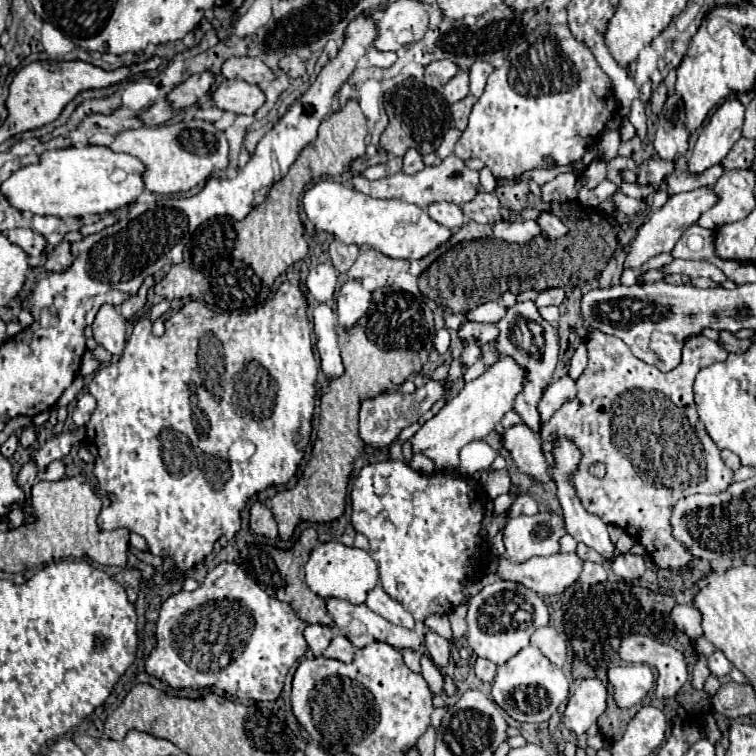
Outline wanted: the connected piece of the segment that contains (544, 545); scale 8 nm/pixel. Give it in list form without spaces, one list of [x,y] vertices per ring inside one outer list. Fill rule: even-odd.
[[[536,513],[532,517],[512,517],[504,527],[504,547],[512,561],[522,563],[536,555],[558,553],[560,537],[564,535],[564,521],[554,513]]]

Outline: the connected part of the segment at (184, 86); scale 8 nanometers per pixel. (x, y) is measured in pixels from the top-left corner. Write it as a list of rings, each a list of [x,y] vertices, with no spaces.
[[[204,71],[204,73],[198,73],[198,75],[190,75],[186,81],[176,85],[166,95],[166,99],[170,101],[170,105],[174,105],[174,109],[186,109],[186,107],[194,105],[204,93],[208,93],[212,83],[214,83],[214,75],[210,71]]]

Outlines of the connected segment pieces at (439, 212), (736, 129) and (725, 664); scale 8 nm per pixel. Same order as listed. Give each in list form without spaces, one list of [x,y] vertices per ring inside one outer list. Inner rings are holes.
[[[440,201],[440,203],[434,203],[434,205],[428,205],[428,215],[438,221],[440,225],[448,227],[448,229],[460,229],[464,225],[464,215],[462,215],[462,209],[454,203],[446,203],[446,201]]]
[[[726,99],[710,117],[708,125],[702,129],[690,161],[688,169],[692,173],[702,173],[704,169],[720,163],[732,145],[742,135],[742,123],[744,123],[744,111],[746,105],[738,99]]]
[[[716,649],[716,651],[708,657],[708,669],[710,669],[710,673],[712,673],[714,677],[726,677],[726,675],[730,673],[730,669],[732,669],[732,663],[724,657],[722,651]]]

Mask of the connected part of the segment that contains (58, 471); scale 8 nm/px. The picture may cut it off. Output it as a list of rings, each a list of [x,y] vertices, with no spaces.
[[[52,461],[46,469],[38,471],[38,481],[58,481],[64,477],[64,463]]]

